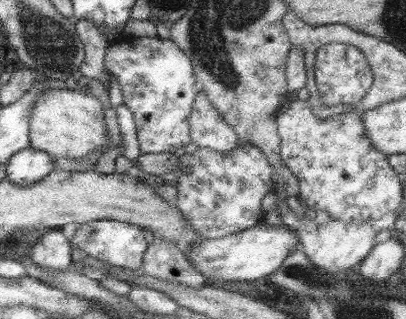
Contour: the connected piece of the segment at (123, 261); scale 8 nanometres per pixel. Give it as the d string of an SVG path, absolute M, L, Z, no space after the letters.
M113 220L79 224L69 241L73 247L77 247L87 256L108 263L112 267L121 267L121 269L133 271L140 269L143 253L145 253L148 245L147 239L145 239L145 230L139 225Z

